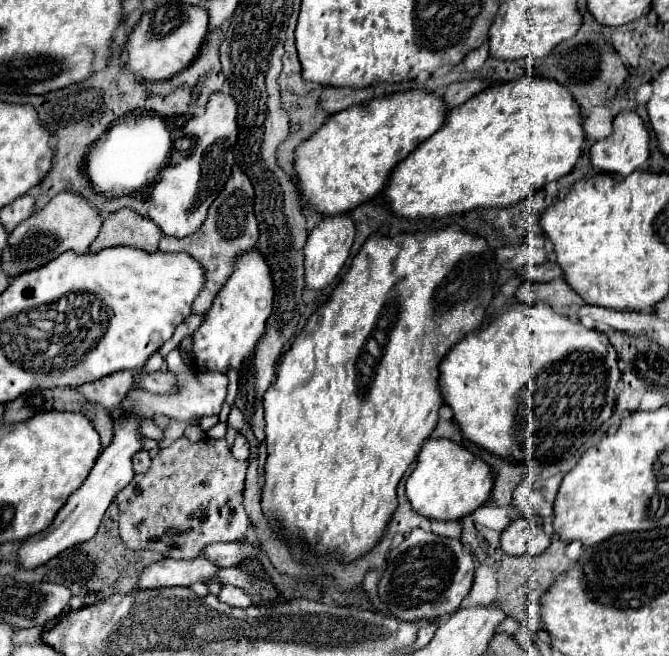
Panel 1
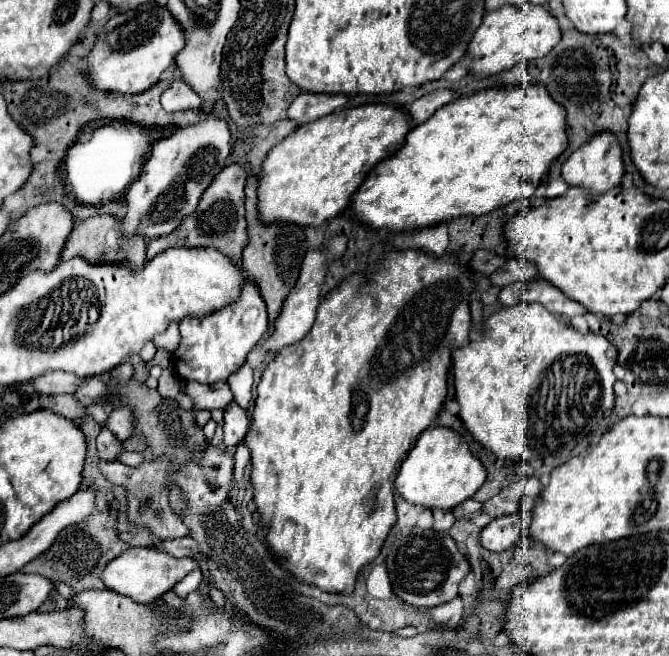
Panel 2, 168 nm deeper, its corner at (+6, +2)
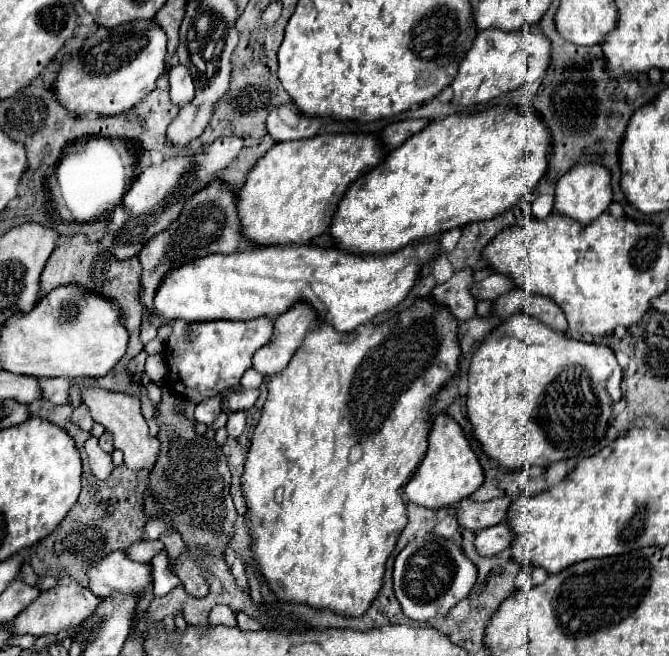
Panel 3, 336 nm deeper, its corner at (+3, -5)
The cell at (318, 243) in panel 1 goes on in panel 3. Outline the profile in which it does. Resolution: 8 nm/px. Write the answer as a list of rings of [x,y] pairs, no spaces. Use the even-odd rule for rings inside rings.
[[[295,304],[289,312],[281,314],[275,320],[275,332],[271,340],[255,352],[253,368],[265,378],[287,368],[291,356],[301,346],[315,318],[315,310],[311,310],[307,304]]]

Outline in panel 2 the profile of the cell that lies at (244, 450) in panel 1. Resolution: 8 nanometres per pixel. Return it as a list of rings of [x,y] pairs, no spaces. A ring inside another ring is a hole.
[[[232,403],[224,411],[224,445],[228,449],[234,449],[238,443],[242,443],[248,433],[248,425],[250,425],[250,421],[248,421],[244,409],[240,409],[236,403]]]

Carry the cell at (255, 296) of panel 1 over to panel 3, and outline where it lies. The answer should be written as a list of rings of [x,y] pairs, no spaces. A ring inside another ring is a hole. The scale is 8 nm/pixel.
[[[259,318],[243,322],[215,320],[215,322],[185,322],[171,320],[171,336],[165,346],[165,360],[169,366],[167,386],[175,396],[187,398],[193,404],[217,396],[227,388],[239,384],[241,376],[251,368],[251,356],[265,346],[273,334],[273,320]]]

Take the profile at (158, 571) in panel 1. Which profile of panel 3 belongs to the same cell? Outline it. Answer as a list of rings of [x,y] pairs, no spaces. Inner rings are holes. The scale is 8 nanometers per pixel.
[[[115,550],[89,568],[89,590],[99,598],[107,598],[113,592],[141,594],[151,580],[149,574],[149,564],[133,562],[125,556],[125,552]]]

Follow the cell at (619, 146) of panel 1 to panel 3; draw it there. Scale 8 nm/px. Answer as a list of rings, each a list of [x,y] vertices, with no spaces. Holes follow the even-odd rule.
[[[583,164],[579,168],[571,168],[571,172],[567,172],[557,180],[553,210],[557,214],[569,216],[571,220],[587,226],[607,210],[607,206],[611,204],[611,198],[613,198],[611,174],[607,172],[607,168],[603,168],[601,164]]]

